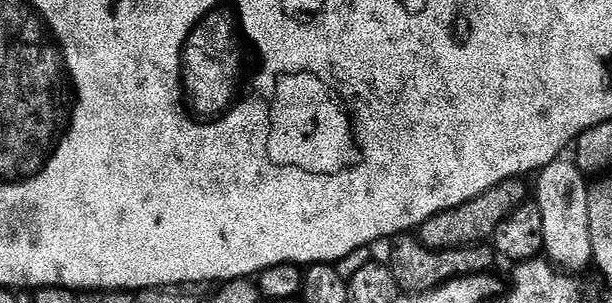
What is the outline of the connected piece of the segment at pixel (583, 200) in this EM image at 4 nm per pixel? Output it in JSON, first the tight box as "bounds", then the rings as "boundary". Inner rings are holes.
{"bounds":[533,157,593,273],"boundary":[[[560,157],[555,160],[554,163],[551,163],[549,166],[543,168],[542,171],[538,172],[537,178],[539,179],[533,183],[533,199],[534,202],[538,203],[539,208],[541,209],[541,226],[545,228],[545,241],[543,242],[543,250],[545,252],[546,258],[550,262],[554,263],[560,271],[564,273],[578,273],[577,271],[583,271],[586,267],[590,268],[592,266],[593,260],[591,254],[593,253],[593,241],[589,237],[589,183],[585,178],[582,171],[575,166],[574,162],[570,158]]]}

